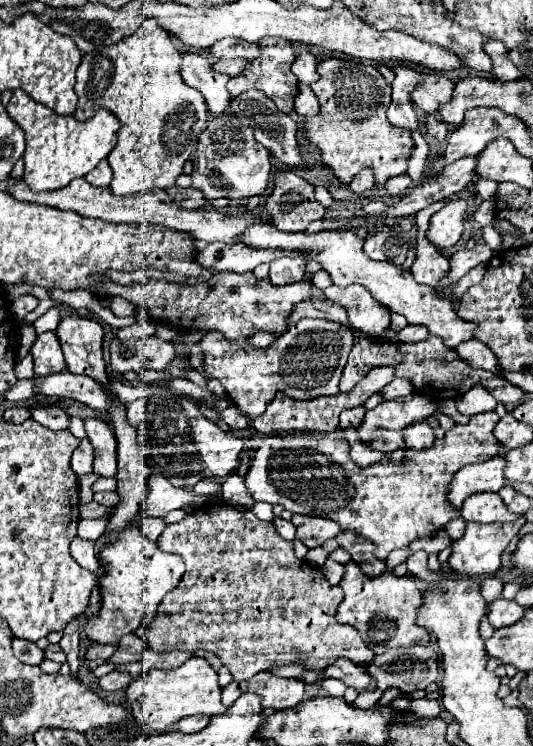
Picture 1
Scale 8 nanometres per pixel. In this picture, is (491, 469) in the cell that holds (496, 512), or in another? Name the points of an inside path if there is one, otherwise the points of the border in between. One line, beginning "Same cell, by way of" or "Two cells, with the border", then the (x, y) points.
Two cells, with the border (460, 509), (465, 499), (468, 499), (470, 496), (476, 495), (477, 493), (498, 493)

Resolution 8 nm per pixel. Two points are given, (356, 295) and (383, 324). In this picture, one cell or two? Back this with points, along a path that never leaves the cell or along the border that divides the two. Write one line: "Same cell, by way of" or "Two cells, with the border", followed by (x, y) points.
Same cell, by way of (368, 311)

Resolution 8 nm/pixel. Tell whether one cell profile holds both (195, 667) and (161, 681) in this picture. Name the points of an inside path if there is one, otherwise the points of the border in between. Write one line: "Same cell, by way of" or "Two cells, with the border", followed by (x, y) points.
Same cell, by way of (177, 676)

